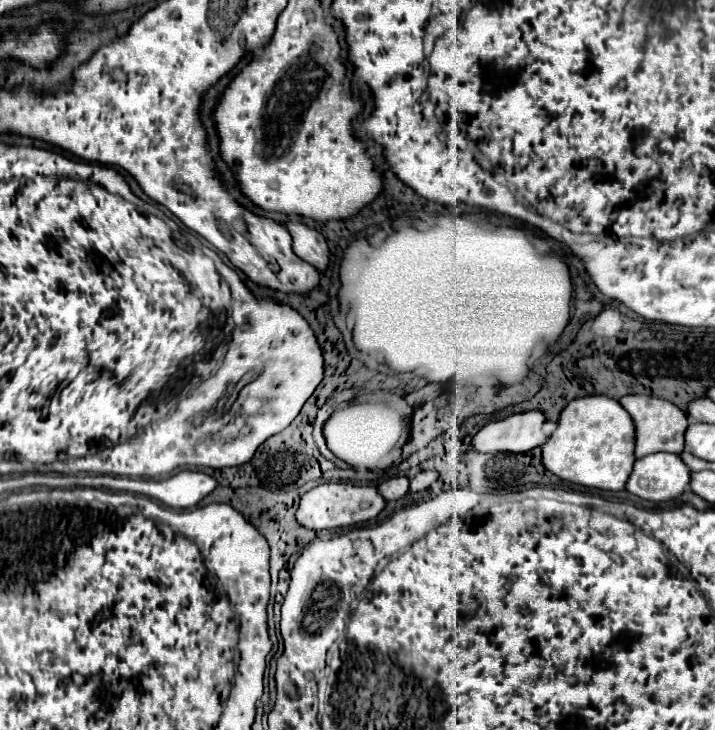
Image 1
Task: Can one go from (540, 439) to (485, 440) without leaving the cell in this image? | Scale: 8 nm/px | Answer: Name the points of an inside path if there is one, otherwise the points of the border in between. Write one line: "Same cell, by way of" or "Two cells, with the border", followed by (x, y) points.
Same cell, by way of (513, 443)

